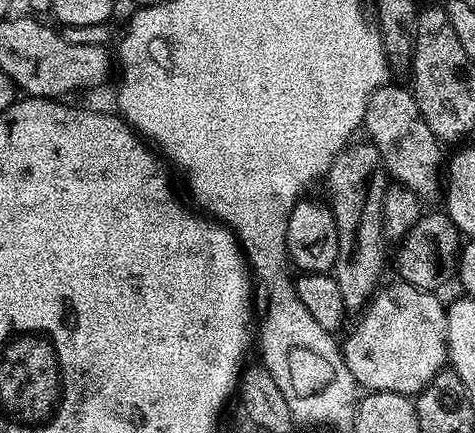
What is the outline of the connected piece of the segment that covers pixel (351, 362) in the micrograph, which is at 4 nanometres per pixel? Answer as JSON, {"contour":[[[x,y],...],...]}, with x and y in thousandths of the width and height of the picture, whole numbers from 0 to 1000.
{"contour":[[[857,656],[832,658],[811,658],[783,681],[775,702],[764,709],[766,727],[752,739],[749,755],[733,771],[733,783],[722,783],[720,806],[728,850],[737,850],[737,868],[745,868],[752,894],[775,905],[829,905],[874,915],[901,894],[903,882],[937,852],[945,834],[943,721],[937,700],[926,700],[916,677]]]}

